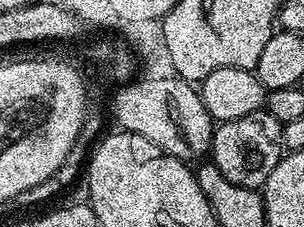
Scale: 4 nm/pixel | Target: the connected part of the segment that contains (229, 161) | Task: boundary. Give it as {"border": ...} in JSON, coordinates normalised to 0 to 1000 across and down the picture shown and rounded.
{"border":[[[859,485],[836,502],[809,502],[809,520],[770,520],[707,551],[691,656],[691,718],[717,731],[717,749],[730,749],[730,784],[743,784],[743,802],[770,802],[770,819],[855,837],[865,833],[875,784],[888,784],[888,749],[914,731],[934,665],[934,551],[921,546],[914,520],[901,520],[882,489]]]}

